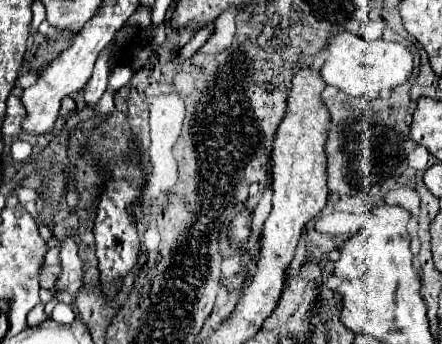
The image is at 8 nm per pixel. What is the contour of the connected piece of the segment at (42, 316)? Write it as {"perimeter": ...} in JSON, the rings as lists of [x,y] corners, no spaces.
{"perimeter":[[[41,302],[41,304],[37,304],[37,306],[33,308],[33,312],[29,312],[27,324],[29,324],[29,326],[39,326],[39,324],[43,324],[45,320],[49,320],[49,316],[45,314],[45,304]]]}

